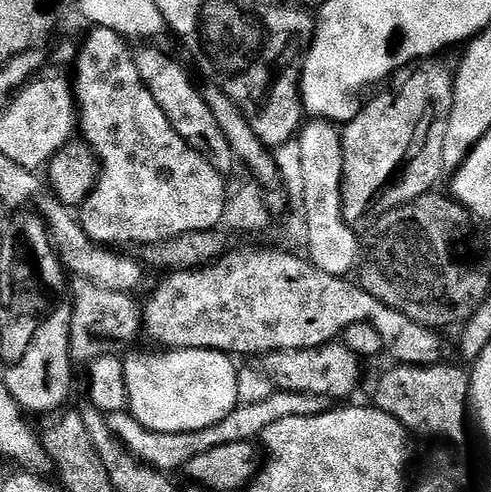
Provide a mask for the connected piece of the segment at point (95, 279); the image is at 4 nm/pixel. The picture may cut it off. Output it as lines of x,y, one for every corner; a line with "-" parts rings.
45,193
40,199
39,214
44,216
44,222
48,224
49,232
60,252
60,259
65,268
73,276
81,280
96,283
99,287
105,287
111,291
123,291
125,293
136,293
136,290
144,283
145,268
139,259
128,255
115,255
115,250
105,249
103,246
92,242
86,233
86,229
80,223
77,212
57,199
51,193

